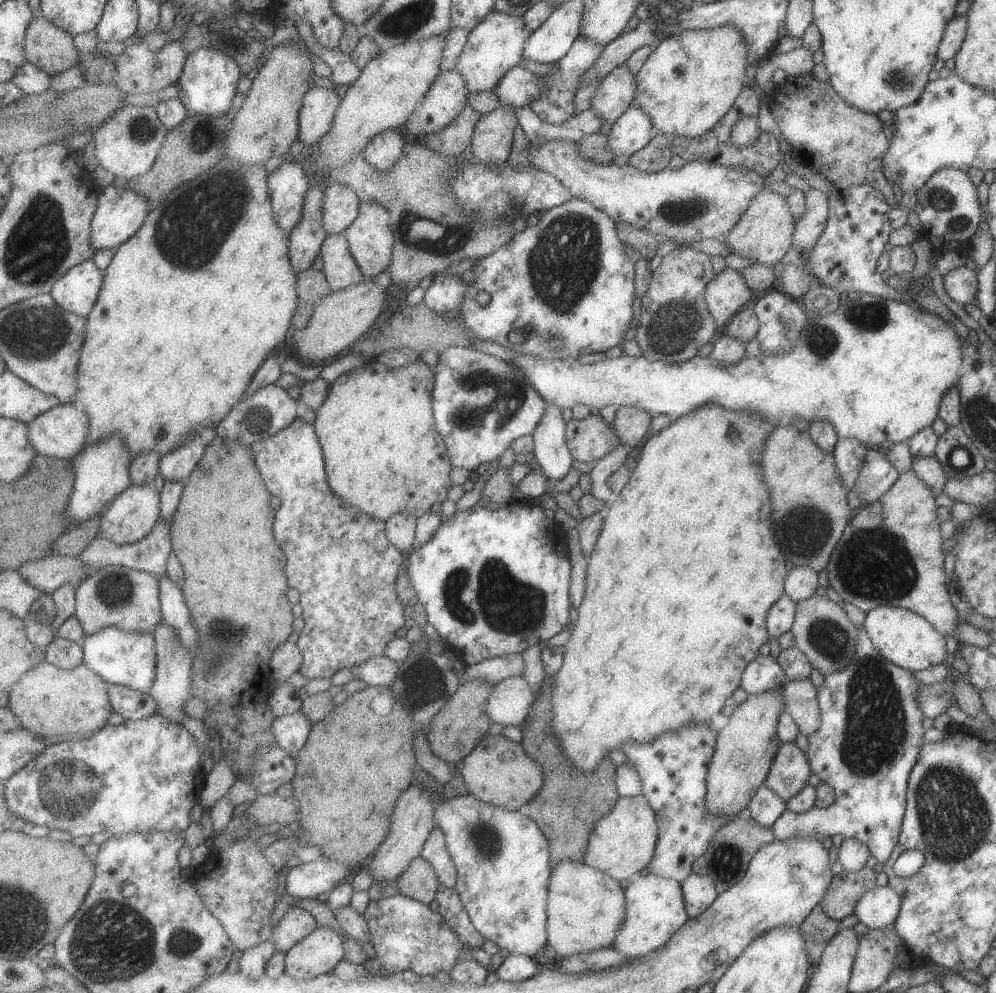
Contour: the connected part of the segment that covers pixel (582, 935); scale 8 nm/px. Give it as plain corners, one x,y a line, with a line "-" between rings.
567,859
557,868
549,897
550,946
564,958
611,948
625,924
625,890
614,878
586,862

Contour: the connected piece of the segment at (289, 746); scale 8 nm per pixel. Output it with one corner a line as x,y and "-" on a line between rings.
302,710
294,715
278,717
273,728
279,746
294,756
300,756
303,749
310,744
315,726
309,715

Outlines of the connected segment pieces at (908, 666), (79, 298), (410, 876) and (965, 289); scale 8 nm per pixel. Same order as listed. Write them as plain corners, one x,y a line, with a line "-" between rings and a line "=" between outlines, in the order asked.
879,607
866,614
862,625
878,653
910,673
946,664
947,646
942,635
926,618
901,607
=
94,258
89,259
58,282
52,294
62,308
89,318
101,299
105,278
=
419,857
413,866
399,879
399,889
404,895
432,904
437,900
442,884
436,868
423,857
=
964,265
945,274
943,281
947,295
954,302
968,306
968,304
972,304
976,300
979,282
975,270

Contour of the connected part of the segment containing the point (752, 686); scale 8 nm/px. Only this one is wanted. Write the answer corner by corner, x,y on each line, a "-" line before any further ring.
759,655
748,664
741,679
741,688
748,695
760,695
784,687
789,682
784,670
772,656

